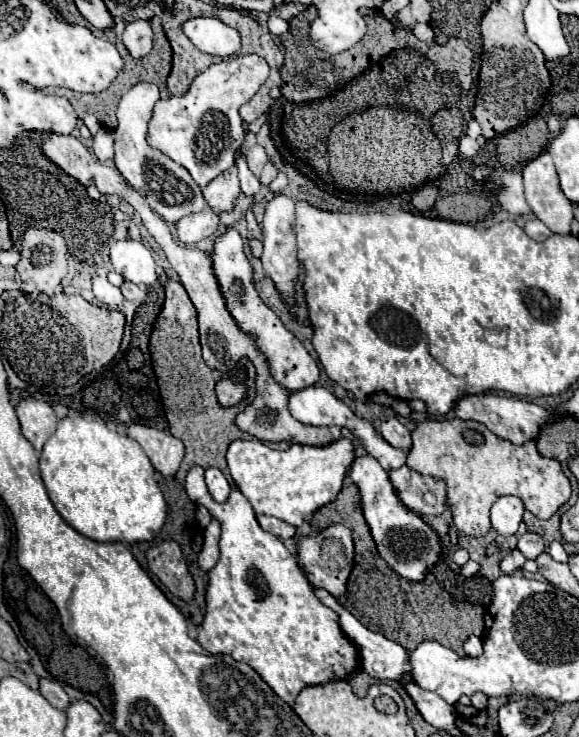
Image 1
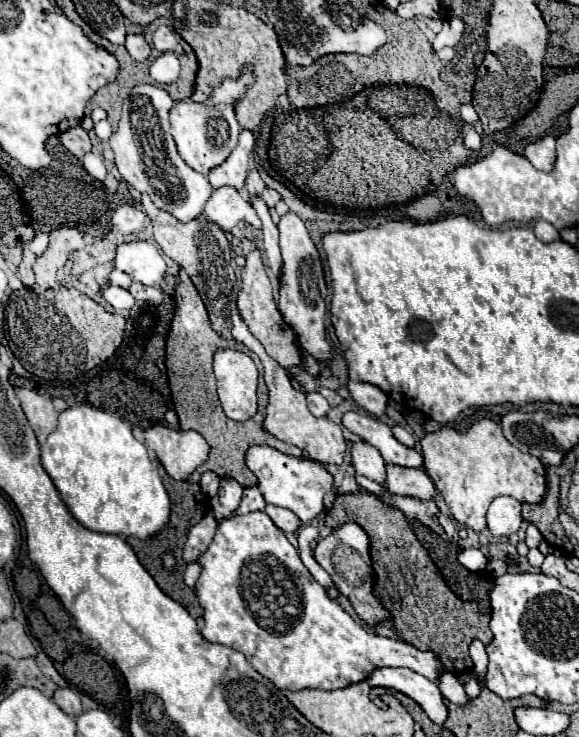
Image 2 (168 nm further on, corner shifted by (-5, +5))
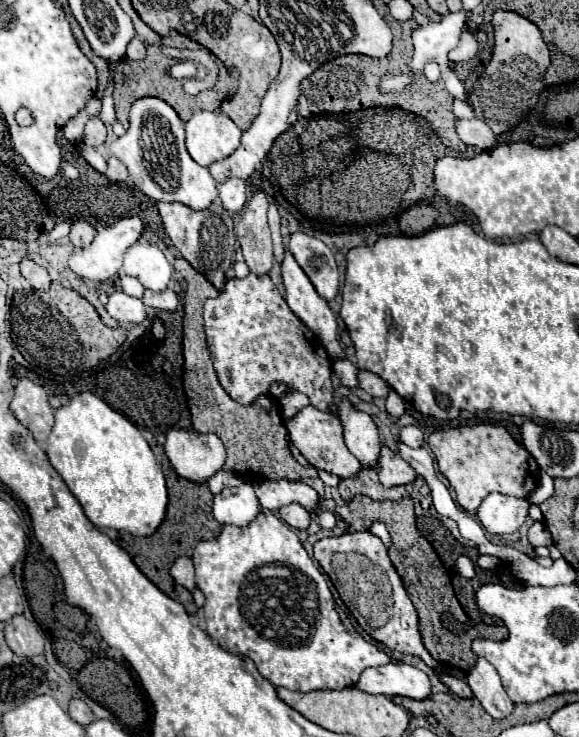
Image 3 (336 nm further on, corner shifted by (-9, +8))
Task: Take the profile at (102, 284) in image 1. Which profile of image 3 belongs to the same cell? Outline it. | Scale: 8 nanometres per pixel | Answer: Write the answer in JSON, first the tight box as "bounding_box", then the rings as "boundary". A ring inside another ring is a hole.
{"bounding_box":[106,290,146,324],"boundary":[[[116,290],[116,292],[112,292],[108,296],[106,310],[118,322],[140,324],[146,318],[146,306],[142,304],[142,300],[140,298],[134,298],[134,296],[128,296],[128,294],[120,292],[120,290]]]}

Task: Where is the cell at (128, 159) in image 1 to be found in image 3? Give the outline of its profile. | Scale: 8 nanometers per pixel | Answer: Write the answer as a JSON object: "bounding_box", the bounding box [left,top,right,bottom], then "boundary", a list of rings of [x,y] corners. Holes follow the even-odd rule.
{"bounding_box":[110,96,218,210],"boundary":[[[156,96],[134,100],[130,106],[130,126],[124,136],[110,142],[110,154],[124,162],[134,184],[154,200],[180,202],[192,210],[206,210],[218,196],[218,184],[208,168],[196,164],[186,152],[184,120],[168,102]]]}

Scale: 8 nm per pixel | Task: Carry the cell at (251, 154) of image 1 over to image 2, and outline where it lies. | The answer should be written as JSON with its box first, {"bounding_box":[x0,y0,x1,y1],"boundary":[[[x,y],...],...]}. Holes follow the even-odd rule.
{"bounding_box":[246,169,264,205],"boundary":[[[252,169],[252,171],[250,171],[250,175],[248,175],[248,179],[246,179],[246,189],[248,189],[248,195],[250,195],[250,205],[252,205],[252,201],[254,201],[256,197],[260,197],[262,191],[264,191],[264,181],[262,181],[258,169]]]}

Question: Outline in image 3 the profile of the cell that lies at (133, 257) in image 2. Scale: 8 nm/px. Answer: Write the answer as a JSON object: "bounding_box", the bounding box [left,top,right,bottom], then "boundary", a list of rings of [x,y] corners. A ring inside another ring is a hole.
{"bounding_box":[124,242,174,292],"boundary":[[[136,242],[124,254],[124,272],[138,278],[144,288],[160,292],[168,286],[174,274],[174,266],[166,260],[158,246]]]}

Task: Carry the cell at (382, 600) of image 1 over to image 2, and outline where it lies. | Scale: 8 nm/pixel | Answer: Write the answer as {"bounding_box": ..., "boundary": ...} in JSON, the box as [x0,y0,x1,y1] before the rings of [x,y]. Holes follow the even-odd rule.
{"bounding_box":[325,491,492,675],"boundary":[[[360,491],[338,495],[325,520],[325,525],[333,529],[344,523],[358,523],[370,535],[372,567],[378,577],[374,593],[392,613],[392,625],[398,635],[406,643],[420,647],[420,651],[434,651],[446,671],[452,671],[454,675],[470,671],[468,647],[472,639],[480,639],[484,645],[492,641],[492,631],[488,627],[490,615],[482,615],[476,603],[466,603],[448,589],[428,551],[410,529],[406,515],[400,509],[382,503],[376,495]]]}

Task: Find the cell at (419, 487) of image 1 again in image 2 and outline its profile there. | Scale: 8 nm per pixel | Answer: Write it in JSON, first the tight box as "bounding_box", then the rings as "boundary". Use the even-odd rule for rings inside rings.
{"bounding_box":[384,465,434,501],"boundary":[[[386,465],[384,487],[394,495],[418,497],[422,501],[430,501],[434,495],[434,483],[424,469],[408,469],[400,465]]]}

